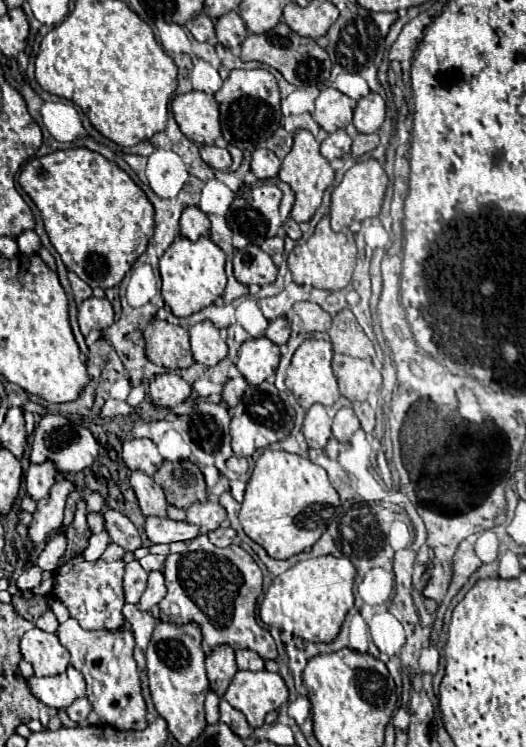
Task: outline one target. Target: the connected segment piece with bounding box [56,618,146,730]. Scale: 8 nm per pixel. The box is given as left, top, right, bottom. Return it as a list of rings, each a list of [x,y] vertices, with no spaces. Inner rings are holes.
[[[74,618],[58,626],[60,644],[70,652],[70,664],[80,670],[88,682],[88,702],[102,724],[118,730],[144,730],[146,706],[140,694],[140,670],[132,658],[134,638],[128,630],[84,630]]]

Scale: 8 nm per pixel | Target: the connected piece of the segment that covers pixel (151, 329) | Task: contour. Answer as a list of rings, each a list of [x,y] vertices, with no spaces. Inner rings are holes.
[[[154,318],[144,330],[144,340],[146,358],[166,370],[182,370],[194,362],[190,352],[190,336],[180,326]]]

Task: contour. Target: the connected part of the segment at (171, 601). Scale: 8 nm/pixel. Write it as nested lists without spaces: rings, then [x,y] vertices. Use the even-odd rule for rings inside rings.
[[[200,534],[186,544],[184,554],[170,554],[164,564],[168,594],[160,600],[160,610],[176,626],[196,622],[202,630],[202,648],[210,654],[216,646],[228,644],[238,650],[254,650],[262,660],[276,660],[276,644],[254,616],[256,600],[262,592],[262,570],[240,546],[214,546]]]

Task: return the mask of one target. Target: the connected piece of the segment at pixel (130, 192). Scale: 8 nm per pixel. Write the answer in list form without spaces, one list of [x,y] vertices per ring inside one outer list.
[[[74,148],[50,152],[42,158],[32,158],[22,168],[20,186],[24,188],[24,192],[28,192],[28,196],[42,212],[46,234],[52,246],[58,250],[66,268],[76,272],[92,288],[108,290],[120,286],[122,278],[130,272],[140,254],[144,254],[148,240],[152,238],[154,232],[152,204],[126,172],[118,168],[114,162],[108,162],[102,154],[90,152],[86,148]]]

